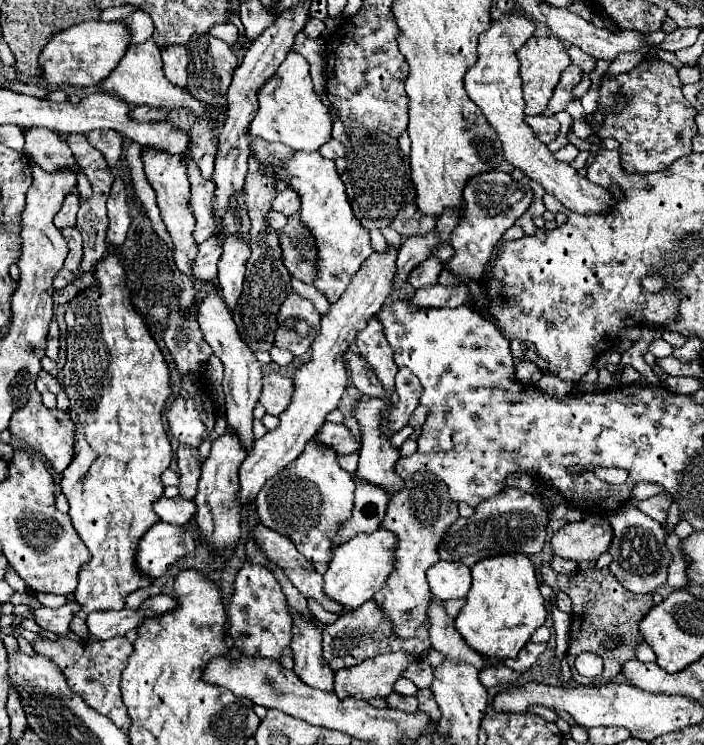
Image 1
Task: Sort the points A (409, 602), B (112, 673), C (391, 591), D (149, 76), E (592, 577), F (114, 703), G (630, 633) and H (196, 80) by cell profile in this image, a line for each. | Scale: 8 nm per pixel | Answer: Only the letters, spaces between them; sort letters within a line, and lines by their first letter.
A C
B F
D
E G
H

